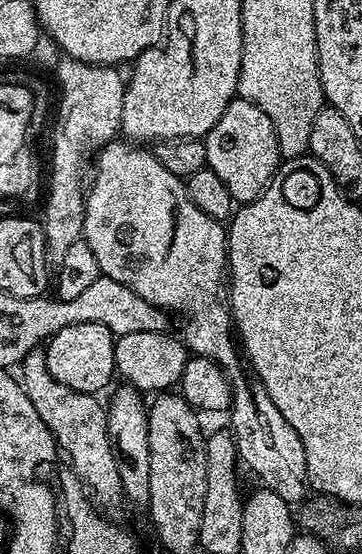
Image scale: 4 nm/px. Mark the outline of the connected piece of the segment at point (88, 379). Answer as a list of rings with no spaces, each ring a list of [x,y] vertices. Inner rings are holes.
[[[82,322],[69,324],[69,328],[61,328],[46,343],[48,370],[55,380],[77,392],[98,395],[107,385],[112,385],[111,377],[116,377],[115,369],[115,340],[116,335],[111,333],[105,324]]]

